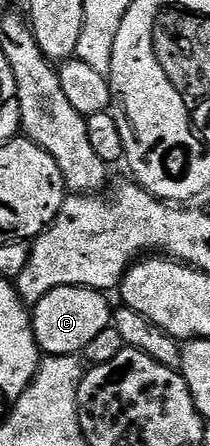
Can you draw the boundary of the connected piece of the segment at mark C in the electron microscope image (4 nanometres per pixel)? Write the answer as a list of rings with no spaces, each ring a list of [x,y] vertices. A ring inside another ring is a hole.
[[[61,286],[33,303],[34,335],[39,351],[46,356],[81,355],[111,325],[112,309],[105,293],[86,286]]]

